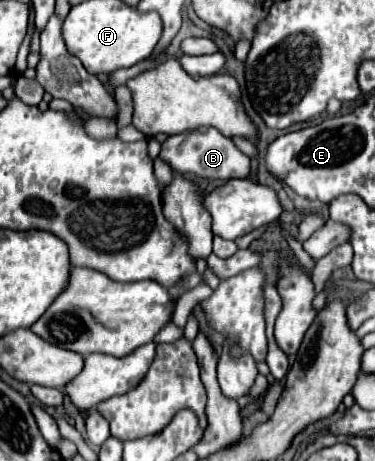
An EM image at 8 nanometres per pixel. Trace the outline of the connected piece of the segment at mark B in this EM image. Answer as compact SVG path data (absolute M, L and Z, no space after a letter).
M202 127L196 129L192 133L180 133L180 135L172 135L170 139L166 139L162 143L160 155L158 155L164 163L170 165L172 171L178 173L192 173L196 177L202 179L244 179L250 175L250 157L246 157L234 143L232 139L224 137L218 129L214 127Z

